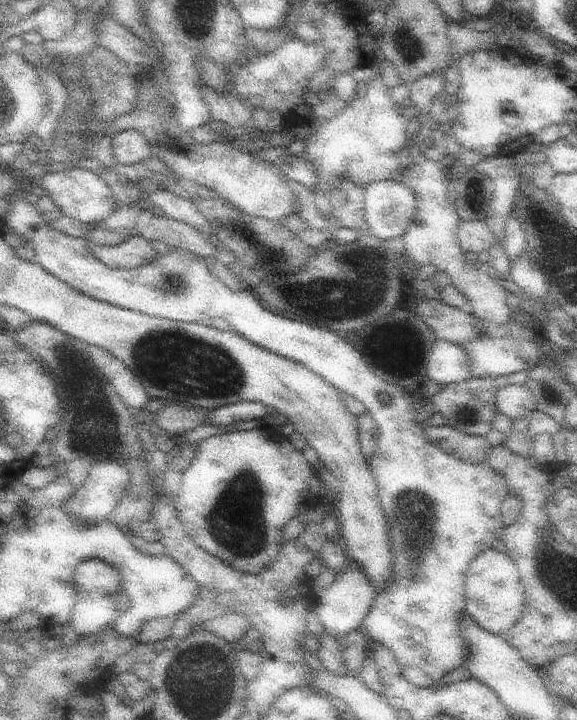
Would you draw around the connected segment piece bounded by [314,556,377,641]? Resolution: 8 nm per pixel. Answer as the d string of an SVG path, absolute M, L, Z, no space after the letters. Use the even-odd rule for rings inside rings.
M348 556L348 560L344 564L346 564L346 568L342 572L338 572L334 584L331 584L330 588L320 591L315 596L314 603L314 610L318 615L319 622L326 632L338 641L342 636L346 636L348 632L362 629L364 619L374 606L377 597L374 584L370 584L366 572L354 562L354 558Z

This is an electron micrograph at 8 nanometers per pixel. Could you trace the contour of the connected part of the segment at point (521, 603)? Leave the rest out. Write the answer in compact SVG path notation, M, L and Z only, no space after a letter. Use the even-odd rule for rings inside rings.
M492 547L476 556L466 571L466 611L486 632L504 636L518 624L526 604L525 592L514 561Z

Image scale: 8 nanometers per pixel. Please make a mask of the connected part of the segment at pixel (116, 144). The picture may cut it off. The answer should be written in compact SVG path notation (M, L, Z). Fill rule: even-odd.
M124 129L115 133L107 143L112 147L117 164L130 166L152 156L150 143L136 129Z

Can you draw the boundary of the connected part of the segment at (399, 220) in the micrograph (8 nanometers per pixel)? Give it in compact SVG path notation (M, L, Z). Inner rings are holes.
M382 180L366 187L366 222L371 234L382 240L403 236L414 220L416 206L416 193L402 182Z

